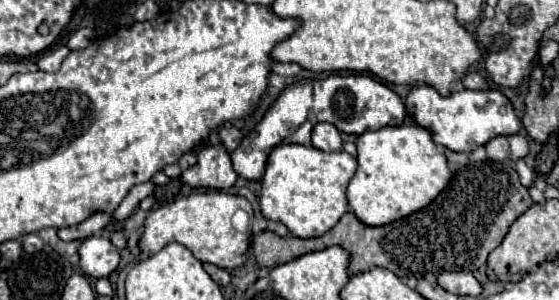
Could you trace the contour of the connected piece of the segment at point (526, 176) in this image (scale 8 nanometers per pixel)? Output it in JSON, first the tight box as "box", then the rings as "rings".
{"box":[516,159,534,188],"rings":[[[525,159],[517,160],[516,164],[517,164],[517,172],[519,174],[520,182],[526,188],[531,187],[534,170],[526,164]]]}

